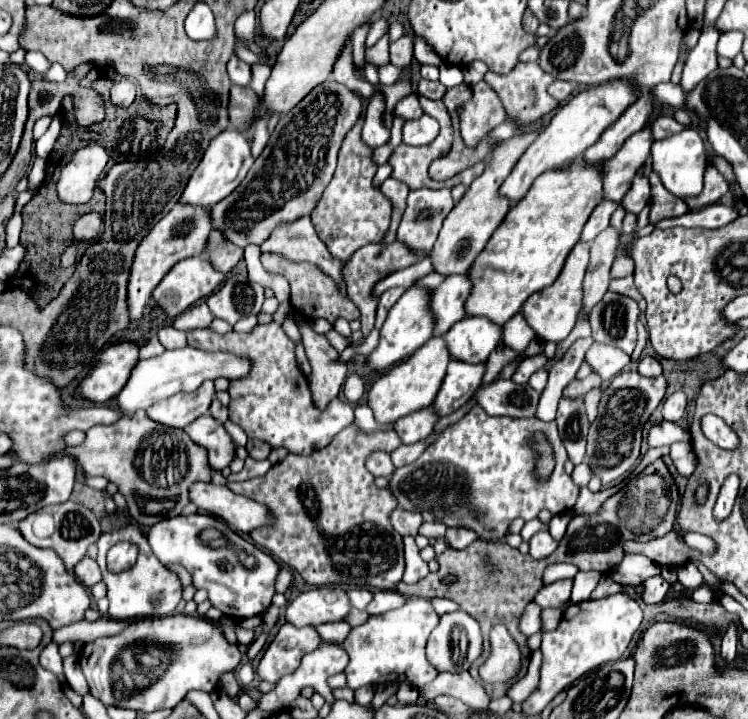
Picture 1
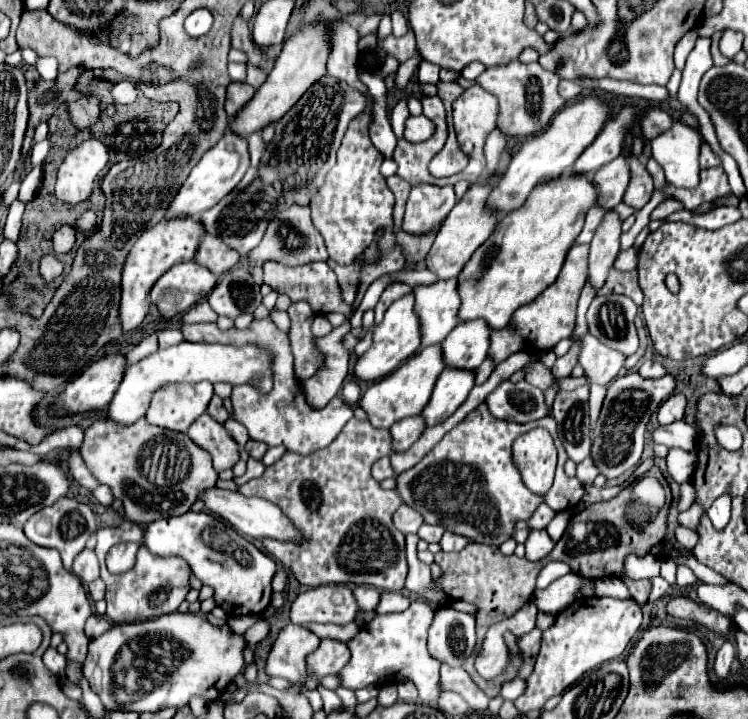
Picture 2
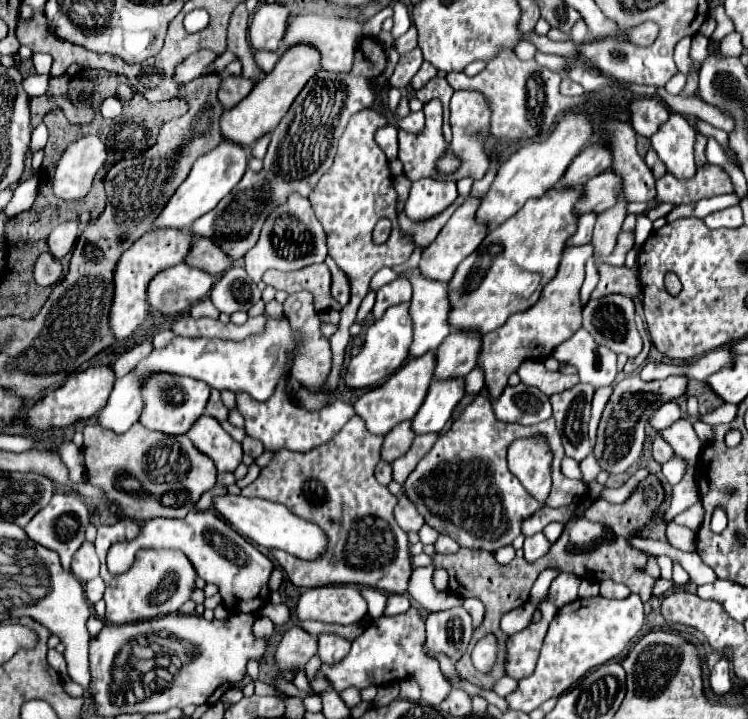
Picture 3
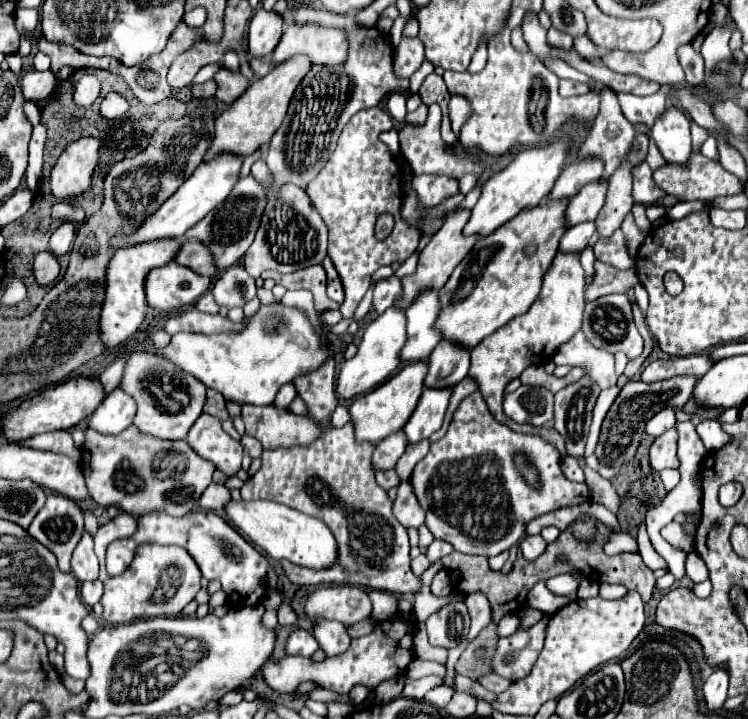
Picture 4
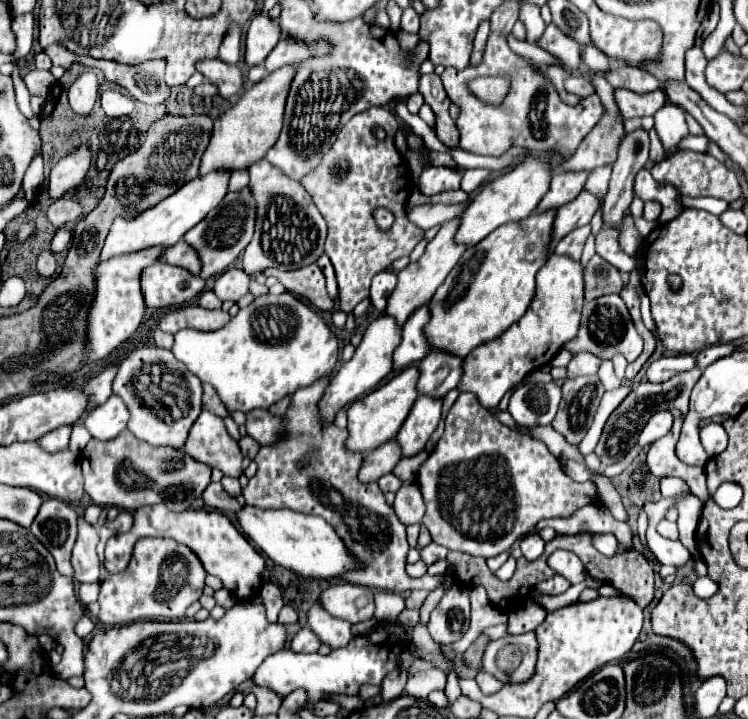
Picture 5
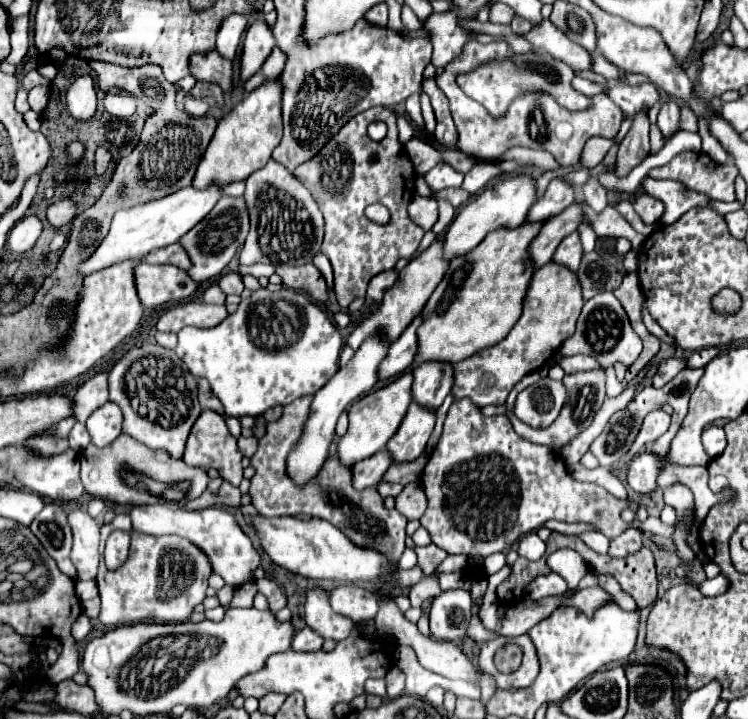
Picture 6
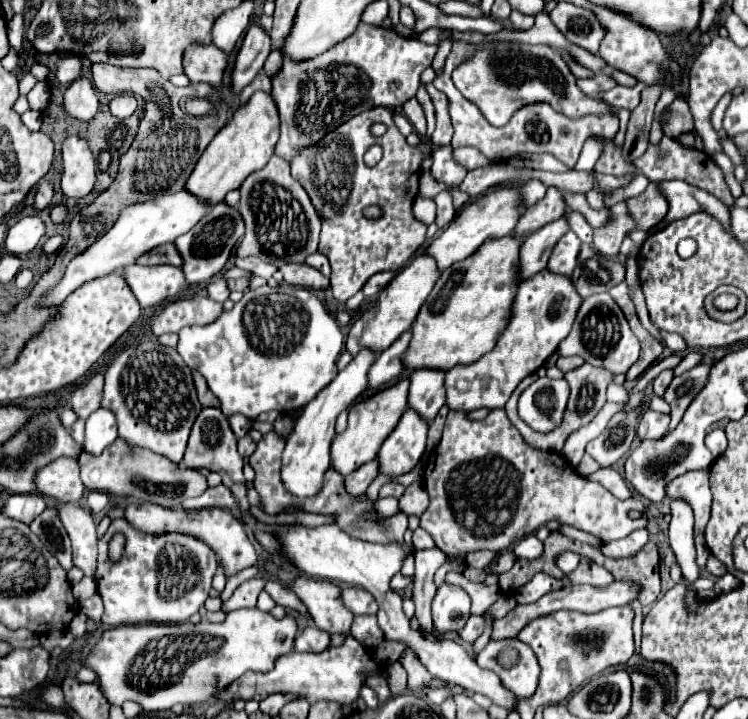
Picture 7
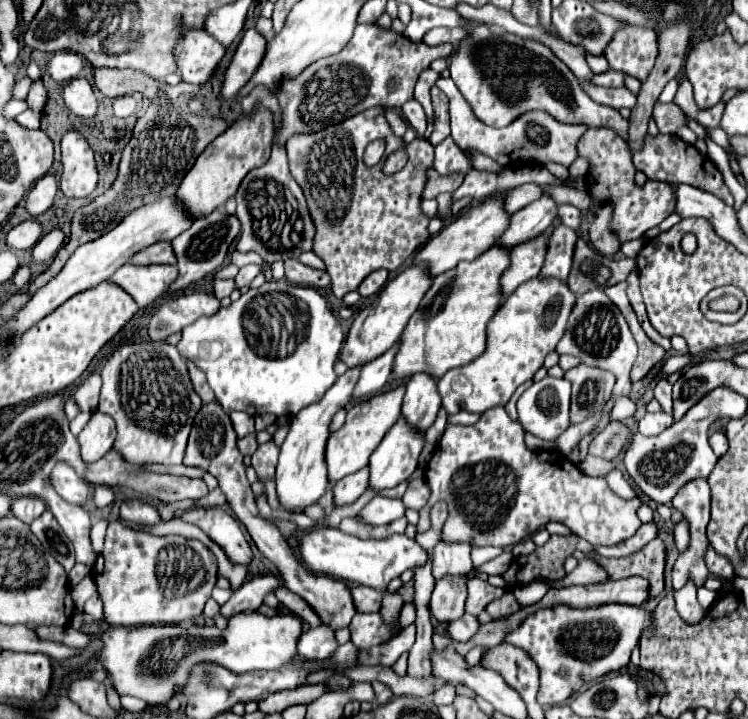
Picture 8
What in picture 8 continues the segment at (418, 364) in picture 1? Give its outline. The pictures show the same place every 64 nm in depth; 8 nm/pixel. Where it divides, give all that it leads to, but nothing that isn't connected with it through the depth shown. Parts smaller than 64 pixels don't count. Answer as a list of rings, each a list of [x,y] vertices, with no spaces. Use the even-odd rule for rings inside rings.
[[[400,384],[394,390],[376,394],[370,400],[358,402],[348,408],[346,424],[338,432],[332,432],[328,438],[328,444],[326,444],[326,464],[328,464],[330,482],[338,482],[340,478],[344,478],[352,472],[358,472],[360,468],[364,468],[368,464],[372,452],[376,450],[376,444],[380,444],[380,440],[384,438],[388,428],[392,428],[392,424],[396,424],[396,420],[402,416],[404,388],[406,386]]]

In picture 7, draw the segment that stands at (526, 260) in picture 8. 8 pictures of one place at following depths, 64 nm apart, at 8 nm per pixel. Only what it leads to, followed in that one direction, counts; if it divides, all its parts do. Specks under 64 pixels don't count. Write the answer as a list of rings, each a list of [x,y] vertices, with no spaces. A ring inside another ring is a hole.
[[[562,216],[560,220],[546,224],[544,228],[540,228],[538,232],[530,234],[524,240],[524,244],[520,248],[520,278],[522,280],[534,276],[536,272],[546,268],[552,248],[568,230],[570,230],[568,218]]]

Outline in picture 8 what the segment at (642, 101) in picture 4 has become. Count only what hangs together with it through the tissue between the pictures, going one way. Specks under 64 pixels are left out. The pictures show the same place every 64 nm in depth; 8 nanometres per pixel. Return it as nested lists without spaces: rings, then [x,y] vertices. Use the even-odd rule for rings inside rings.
[[[584,84],[584,90],[588,96],[604,106],[610,108],[634,108],[636,106],[636,94],[628,88],[592,88],[592,84]]]

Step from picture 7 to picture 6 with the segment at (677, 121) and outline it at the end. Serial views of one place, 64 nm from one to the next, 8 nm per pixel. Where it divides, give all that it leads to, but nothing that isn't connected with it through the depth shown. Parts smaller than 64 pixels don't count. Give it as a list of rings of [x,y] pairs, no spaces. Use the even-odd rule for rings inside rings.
[[[682,108],[682,112],[680,112],[680,128],[688,130],[688,132],[698,132],[698,120],[696,120],[696,116],[692,116],[690,108]]]

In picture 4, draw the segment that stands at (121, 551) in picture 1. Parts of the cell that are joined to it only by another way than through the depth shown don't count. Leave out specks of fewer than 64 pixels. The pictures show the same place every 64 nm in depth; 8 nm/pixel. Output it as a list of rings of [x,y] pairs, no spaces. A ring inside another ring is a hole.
[[[152,512],[148,516],[138,518],[138,530],[134,536],[126,540],[116,540],[108,546],[106,552],[106,568],[108,574],[118,576],[130,565],[134,558],[136,548],[142,544],[172,544],[184,548],[194,562],[198,564],[202,578],[206,580],[218,580],[222,584],[222,590],[228,594],[228,606],[230,608],[244,608],[244,606],[256,606],[264,602],[266,596],[266,574],[268,574],[268,560],[262,556],[250,542],[246,542],[224,518],[220,518],[214,512],[188,512],[182,518],[164,516],[162,512]]]

